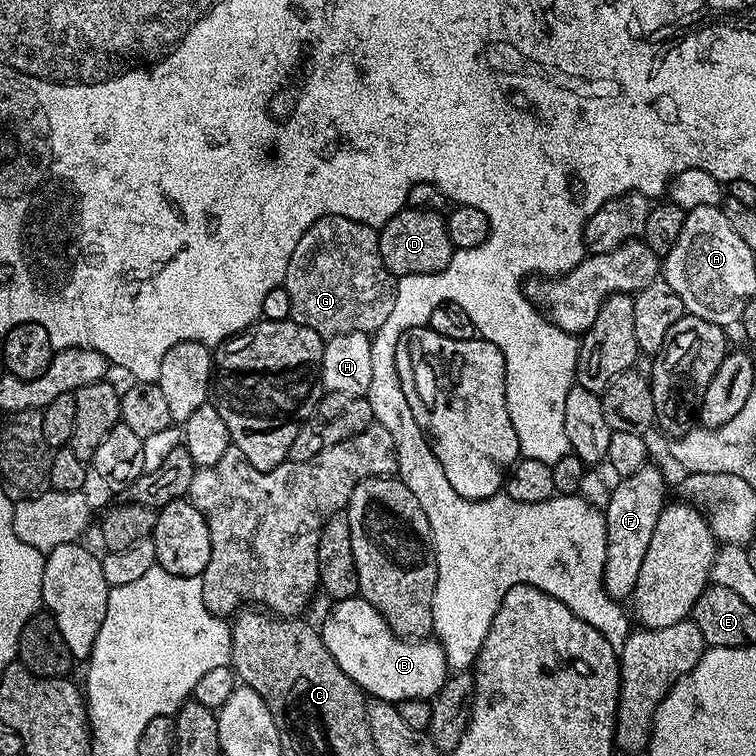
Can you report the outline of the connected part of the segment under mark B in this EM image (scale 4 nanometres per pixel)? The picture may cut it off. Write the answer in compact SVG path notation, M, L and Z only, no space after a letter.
M357 594L345 600L335 601L331 605L328 617L324 620L324 625L319 625L318 631L326 650L330 652L330 658L338 662L342 674L350 678L360 691L371 697L372 700L386 700L390 704L399 706L404 700L426 700L431 701L444 685L444 681L450 675L443 654L443 648L435 638L405 638L394 634L382 614L370 606L363 596Z

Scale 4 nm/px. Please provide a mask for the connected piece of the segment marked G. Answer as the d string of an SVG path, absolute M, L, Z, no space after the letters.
M330 216L318 222L314 222L314 226L310 226L310 230L306 230L306 234L302 234L302 238L298 238L298 246L294 246L294 254L290 254L288 265L286 266L286 274L284 275L283 288L290 298L290 317L296 320L302 326L310 326L310 330L314 330L322 337L337 336L338 334L350 334L351 332L366 332L375 334L382 326L382 322L386 322L387 316L390 314L391 308L394 307L394 294L396 293L396 280L391 272L386 270L386 266L380 257L380 238L377 229L371 228L371 223L362 220L351 220L345 216Z

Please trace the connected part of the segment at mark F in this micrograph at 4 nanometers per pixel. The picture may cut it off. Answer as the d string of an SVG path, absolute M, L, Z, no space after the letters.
M643 464L634 474L617 479L617 484L611 485L608 504L602 508L606 526L605 594L619 602L627 601L632 595L654 526L658 526L658 514L662 514L666 503L664 476L654 464Z

